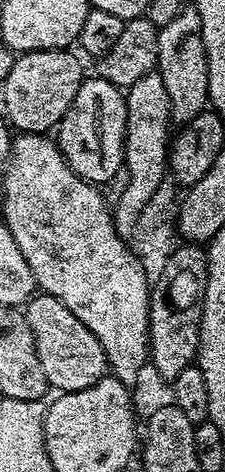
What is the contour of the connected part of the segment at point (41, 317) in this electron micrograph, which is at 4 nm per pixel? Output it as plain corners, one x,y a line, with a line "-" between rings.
42,292
32,294
25,304
25,313
33,332
33,344
37,344
37,360
41,360
41,369
52,391
81,392
81,388
89,388
105,377
109,367
97,336
93,336
93,332
89,332
89,328
85,328
85,324
57,300
57,296

